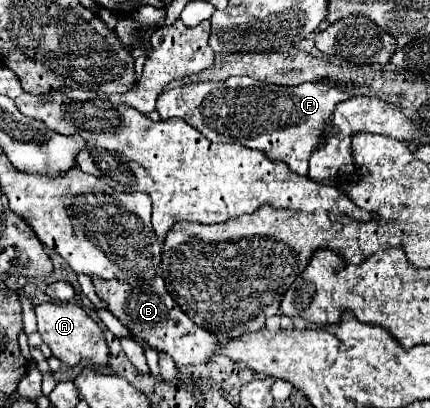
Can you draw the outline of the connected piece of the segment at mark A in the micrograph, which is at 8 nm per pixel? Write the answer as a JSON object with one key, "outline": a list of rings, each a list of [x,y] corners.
{"outline":[[[40,303],[34,307],[38,319],[38,333],[42,341],[52,349],[52,355],[58,357],[66,365],[78,363],[94,363],[106,365],[108,363],[108,345],[96,321],[86,315],[86,311],[76,303]]]}

